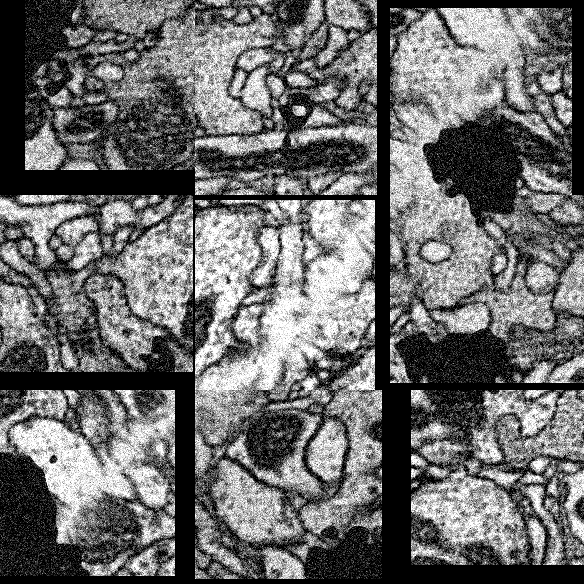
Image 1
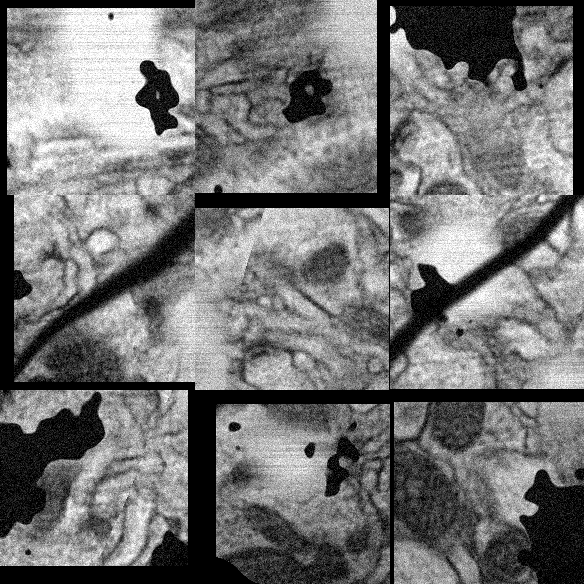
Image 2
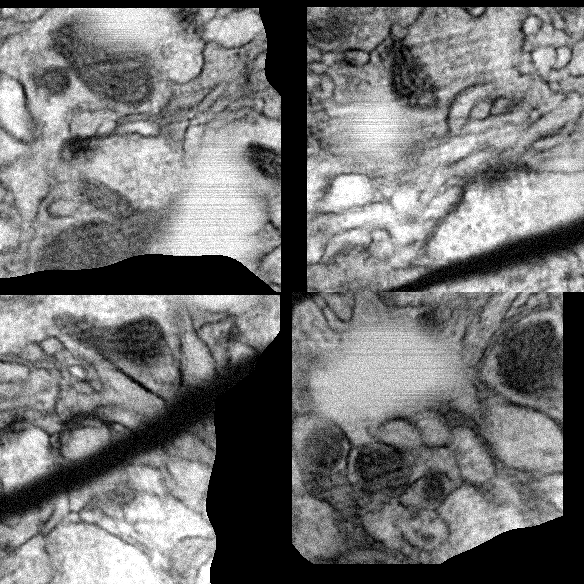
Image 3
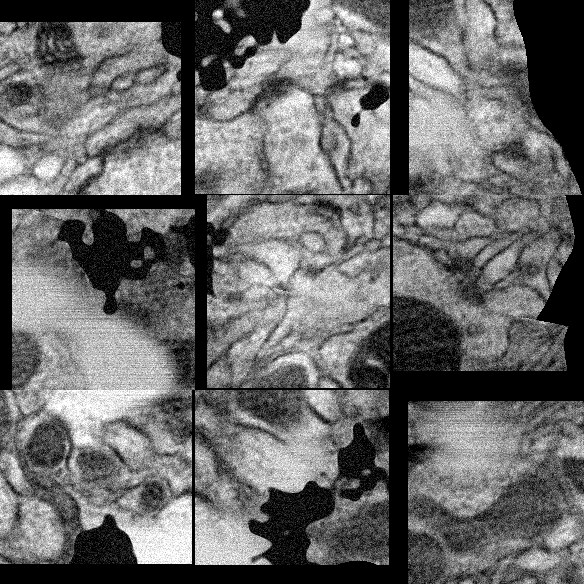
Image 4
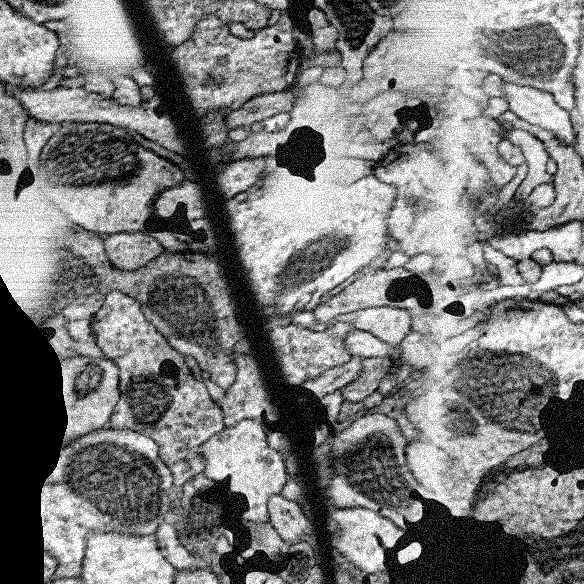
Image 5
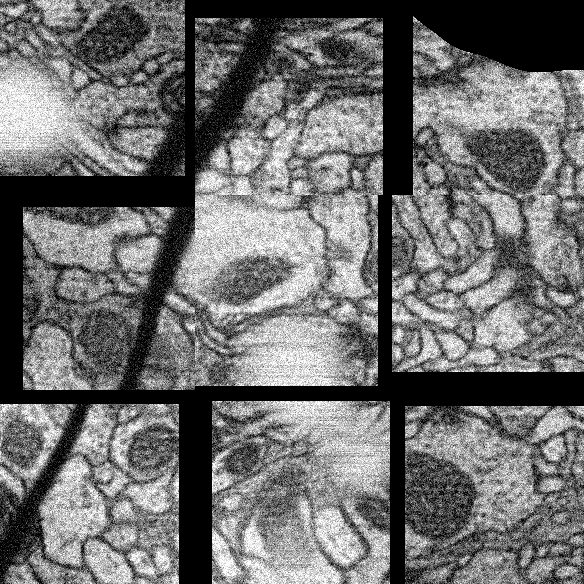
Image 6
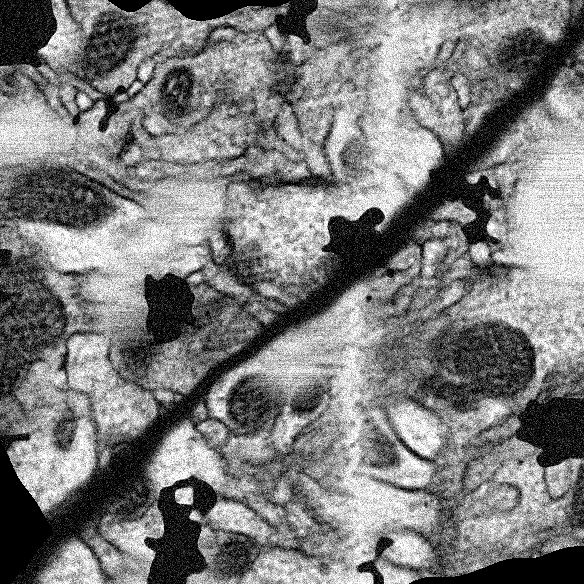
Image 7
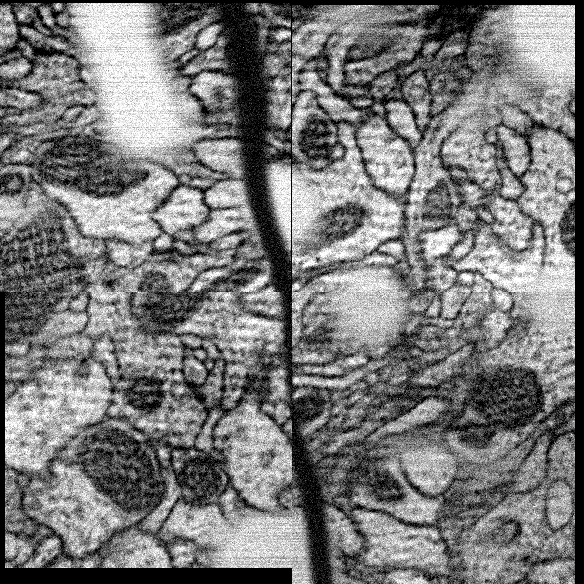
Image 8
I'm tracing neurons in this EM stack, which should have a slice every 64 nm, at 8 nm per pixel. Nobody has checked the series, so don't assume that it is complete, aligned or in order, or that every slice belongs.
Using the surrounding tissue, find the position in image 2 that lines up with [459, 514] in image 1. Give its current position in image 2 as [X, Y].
[293, 501]

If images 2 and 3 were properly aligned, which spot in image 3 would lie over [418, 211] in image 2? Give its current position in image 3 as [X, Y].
[429, 310]

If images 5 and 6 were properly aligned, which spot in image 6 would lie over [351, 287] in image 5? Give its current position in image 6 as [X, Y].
[269, 321]

